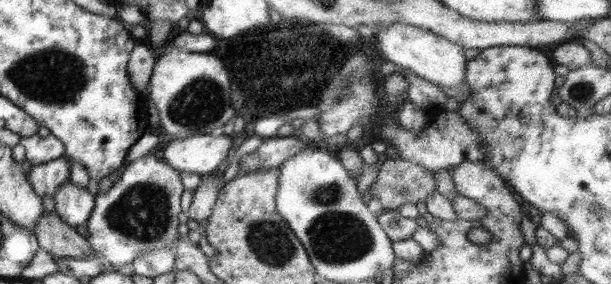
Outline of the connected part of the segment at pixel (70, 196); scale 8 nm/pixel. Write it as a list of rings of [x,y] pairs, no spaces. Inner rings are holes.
[[[71,181],[64,184],[55,196],[55,213],[71,227],[85,227],[95,197],[87,189],[77,188]]]

